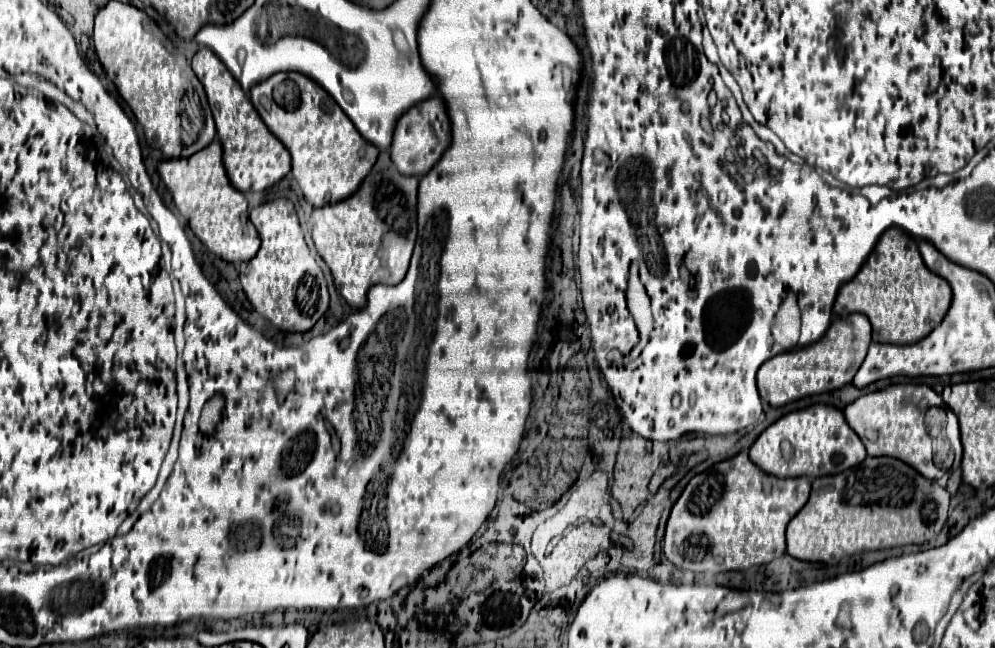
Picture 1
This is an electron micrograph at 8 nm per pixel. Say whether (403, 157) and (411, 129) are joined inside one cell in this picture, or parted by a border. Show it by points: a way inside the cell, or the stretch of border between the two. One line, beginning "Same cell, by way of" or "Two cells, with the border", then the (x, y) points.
Same cell, by way of (420, 144)

